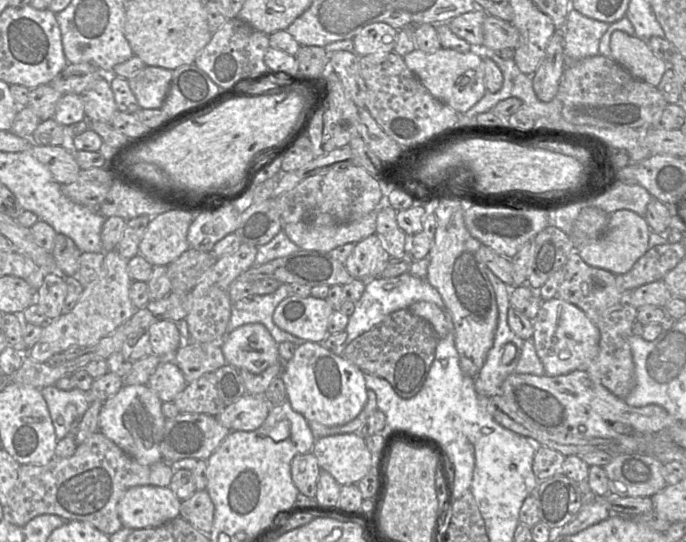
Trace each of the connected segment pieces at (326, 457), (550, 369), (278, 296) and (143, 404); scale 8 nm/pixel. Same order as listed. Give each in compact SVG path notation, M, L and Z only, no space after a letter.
M358 433L317 438L312 448L319 466L341 485L357 484L374 466L365 438Z
M555 297L543 301L533 324L532 340L546 376L585 370L599 353L599 329L579 307L563 299Z
M281 284L271 294L252 295L232 303L231 316L227 325L226 334L242 325L260 323L267 328L278 344L292 342L298 346L308 342L281 330L273 321L273 314L279 303L285 298L292 296L290 293L291 287L292 285L289 284Z
M123 385L115 395L103 402L98 430L140 464L151 465L163 461L160 442L166 418L161 406L162 401L147 385Z

